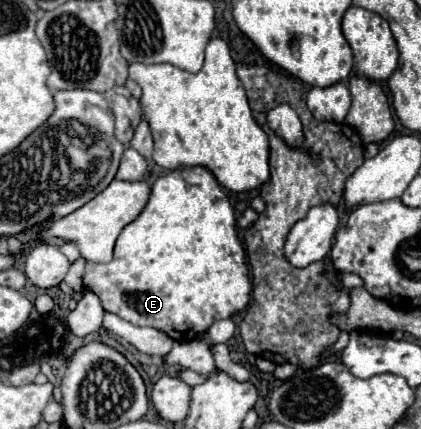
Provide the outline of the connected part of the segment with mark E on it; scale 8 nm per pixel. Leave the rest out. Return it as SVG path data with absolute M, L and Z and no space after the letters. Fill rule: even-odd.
M188 166L188 168L176 168L164 176L160 176L152 186L150 186L150 198L148 198L148 204L144 206L142 214L130 222L118 236L116 240L116 248L114 248L114 258L108 262L108 264L98 264L98 262L86 262L86 272L84 272L84 288L94 292L104 310L120 316L122 320L126 322L132 322L134 326L152 326L152 328L158 328L162 332L166 332L170 338L178 340L178 342L186 342L186 340L194 340L196 334L202 334L206 332L212 322L216 320L222 320L222 318L230 318L234 312L240 312L248 306L250 302L250 278L248 278L248 266L246 266L246 254L244 254L244 248L238 240L238 232L236 232L236 220L234 220L234 210L232 210L232 204L228 200L228 196L224 194L222 186L218 184L218 180L214 178L214 174L204 168L204 166Z

